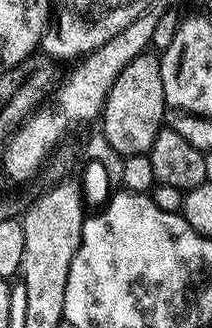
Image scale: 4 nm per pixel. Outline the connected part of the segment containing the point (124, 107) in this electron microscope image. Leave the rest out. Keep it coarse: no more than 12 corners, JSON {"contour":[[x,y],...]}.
{"contour":[[161,58],[128,61],[100,134],[123,157],[149,153],[167,106]]}

